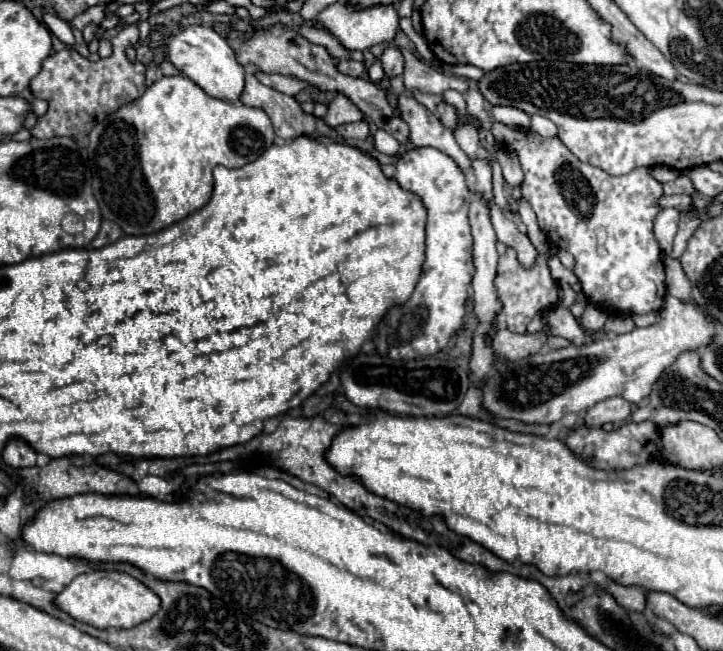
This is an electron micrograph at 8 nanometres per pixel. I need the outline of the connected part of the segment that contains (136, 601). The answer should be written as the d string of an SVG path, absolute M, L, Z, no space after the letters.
M94 570L76 576L62 592L56 594L54 604L78 622L90 624L94 628L132 628L158 612L158 596L146 588L140 580L118 570Z

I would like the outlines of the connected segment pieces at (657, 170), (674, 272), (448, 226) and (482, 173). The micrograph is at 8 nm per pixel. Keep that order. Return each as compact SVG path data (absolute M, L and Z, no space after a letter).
M654 166L654 168L650 168L650 174L658 182L668 182L668 180L676 180L678 178L678 172L674 168L668 168L668 166Z
M666 256L664 258L664 266L666 266L668 294L678 298L680 302L688 302L690 300L690 282L686 282L686 274L684 274L680 262L670 258L670 256Z
M414 148L404 154L396 164L394 180L404 190L416 194L428 212L426 260L410 300L392 306L376 326L374 344L382 356L392 360L414 360L442 352L464 324L466 300L470 296L472 276L476 272L468 224L472 192L468 190L464 174L458 170L456 162L434 148Z
M472 162L474 166L474 186L486 194L486 198L492 200L492 166L486 166L486 162Z

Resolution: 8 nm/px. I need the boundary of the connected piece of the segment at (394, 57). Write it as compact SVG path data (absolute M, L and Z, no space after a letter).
M388 46L384 50L384 54L380 56L380 62L382 62L382 68L384 68L388 78L400 76L402 70L404 70L404 58L402 58L402 54L400 54L400 50L396 46Z

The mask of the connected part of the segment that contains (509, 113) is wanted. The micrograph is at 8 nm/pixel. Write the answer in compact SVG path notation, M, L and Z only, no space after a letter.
M494 106L492 108L492 118L510 126L510 128L520 128L520 130L530 128L530 116L522 114L522 110L514 110L510 106Z

